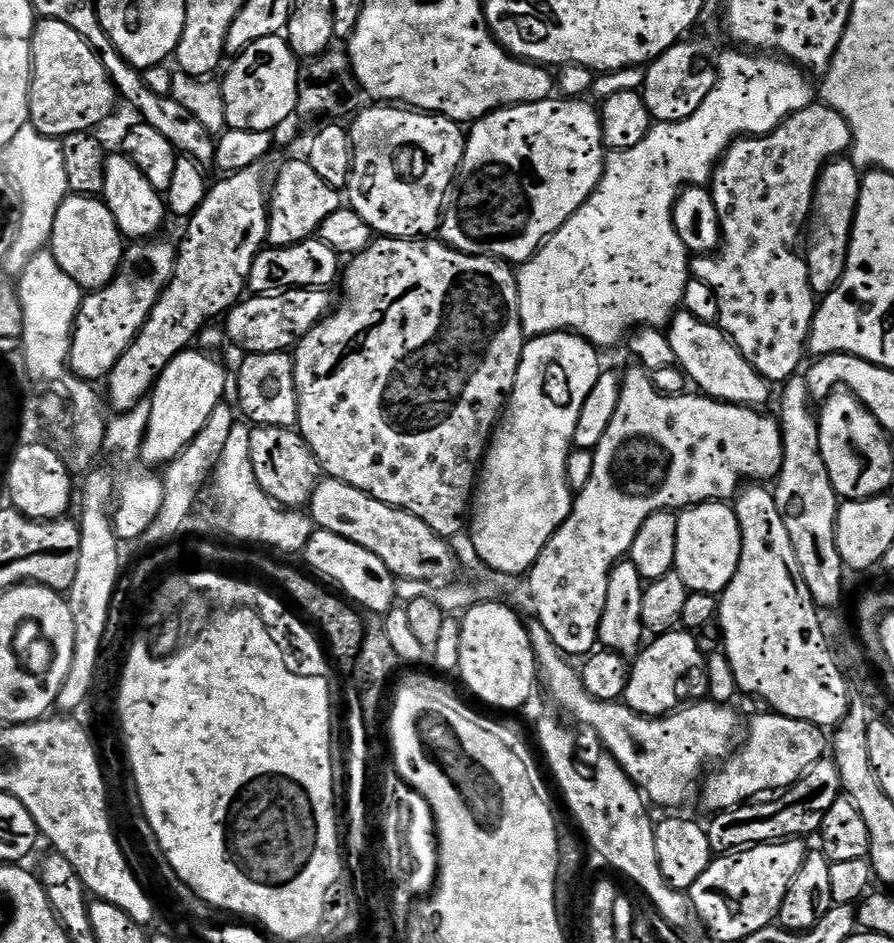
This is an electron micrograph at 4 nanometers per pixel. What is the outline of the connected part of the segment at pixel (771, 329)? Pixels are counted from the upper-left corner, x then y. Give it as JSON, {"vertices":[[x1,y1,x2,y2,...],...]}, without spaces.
{"vertices":[[815,102,809,108,802,109,800,112,795,112,786,117,775,130,766,133,764,136,741,136,739,140,733,141,728,149,724,151,720,163,716,165,716,171,712,174,710,191,714,198,714,206,718,210,720,246,711,254,697,255,691,261,690,272,695,279,697,276,712,291,712,296,716,299,716,312,720,315,720,320,718,319,720,329,732,339,734,346,742,354,742,358,746,358,746,362,750,362,750,366,754,366,754,370,758,370,758,374,762,374,765,380,769,382,775,382,775,380,783,382,797,375,801,371,800,363,803,362,804,356,806,357,808,334,812,329,812,320,816,317,818,297,810,286,808,262,805,253,802,251,802,237,805,235,806,225,812,215,812,199,816,193,816,183,820,181,821,172,827,164,843,157,851,149,851,146,852,131,846,122,846,118,842,118,842,114,838,114,827,104]]}

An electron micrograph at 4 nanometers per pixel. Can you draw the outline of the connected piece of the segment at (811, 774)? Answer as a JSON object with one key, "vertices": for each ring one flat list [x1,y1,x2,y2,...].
{"vertices":[[830,758,819,760,814,766,810,766,807,776,803,776,791,788,781,791,775,798,749,802,739,808,728,808,725,812,715,813,711,817,712,821,707,821,706,824,712,851,716,854,727,854,754,844,808,838,811,832,812,835,819,833,826,810,830,810,830,806,834,806,834,802,841,795,838,766]]}

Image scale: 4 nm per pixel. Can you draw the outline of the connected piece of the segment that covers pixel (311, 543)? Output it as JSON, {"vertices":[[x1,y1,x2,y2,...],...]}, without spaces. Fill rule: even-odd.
{"vertices":[[313,531,302,556,303,559,308,559,309,566,307,565,307,567,313,573,321,572,321,574,316,574,323,577,325,581,333,580,333,582,328,582,335,585,353,605,359,606,365,613,385,614,391,612,397,603,396,584,398,585,398,580,392,575,386,562,382,562,382,558,378,558,378,554,370,554,370,550,366,550,338,534]]}

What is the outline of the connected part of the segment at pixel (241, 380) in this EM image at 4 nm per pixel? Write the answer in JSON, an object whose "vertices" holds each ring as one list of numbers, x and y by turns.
{"vertices":[[288,352,274,354,248,354,240,364,240,373,234,376,234,388,240,395,239,411,244,411,243,419,256,426,282,426,290,428,296,424,298,398,294,382,293,357]]}

